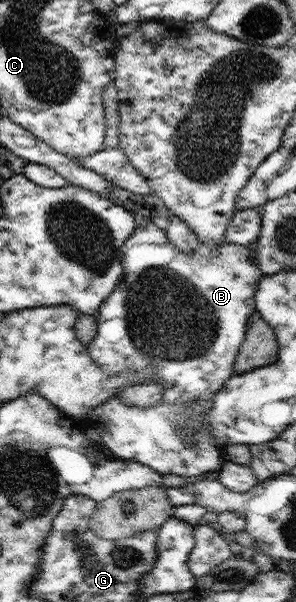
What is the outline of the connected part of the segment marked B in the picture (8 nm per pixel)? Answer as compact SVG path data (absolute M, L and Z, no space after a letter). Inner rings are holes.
M152 222L144 227L135 224L134 233L123 245L122 280L96 314L97 334L88 350L92 360L107 374L153 366L157 370L153 382L163 386L163 393L155 405L145 409L123 403L118 392L89 414L88 420L104 434L101 444L116 458L150 466L162 475L184 477L218 471L223 466L225 458L210 441L207 431L203 430L201 420L197 420L202 407L193 402L212 403L217 390L235 373L236 355L248 331L248 322L255 310L255 294L263 275L253 258L256 246L257 240L248 246L223 240L214 247L204 245L200 252L186 255L168 240L165 230L160 230L157 225ZM186 437L191 440L189 444L183 443Z

